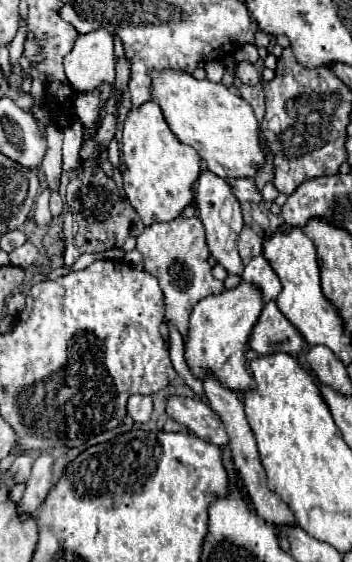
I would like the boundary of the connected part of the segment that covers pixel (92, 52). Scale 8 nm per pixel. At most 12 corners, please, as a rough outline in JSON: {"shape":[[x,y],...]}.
{"shape":[[107,31],[79,35],[63,57],[69,85],[89,91],[115,81]]}

